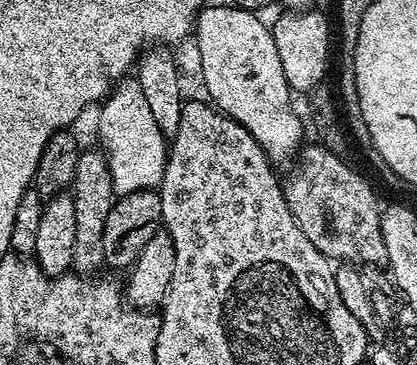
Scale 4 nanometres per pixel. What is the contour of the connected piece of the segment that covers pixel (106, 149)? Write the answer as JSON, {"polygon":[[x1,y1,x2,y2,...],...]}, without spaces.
{"polygon":[[127,76,114,83,101,103,98,114,98,138,102,141,101,153,106,156,110,168,115,195,131,194,137,190,153,190,161,187,168,138,156,124,144,92,140,92,137,77]]}

